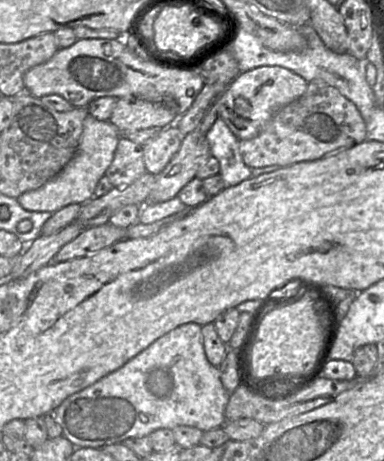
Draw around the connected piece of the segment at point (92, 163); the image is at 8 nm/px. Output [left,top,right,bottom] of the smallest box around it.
[18,114,120,213]

